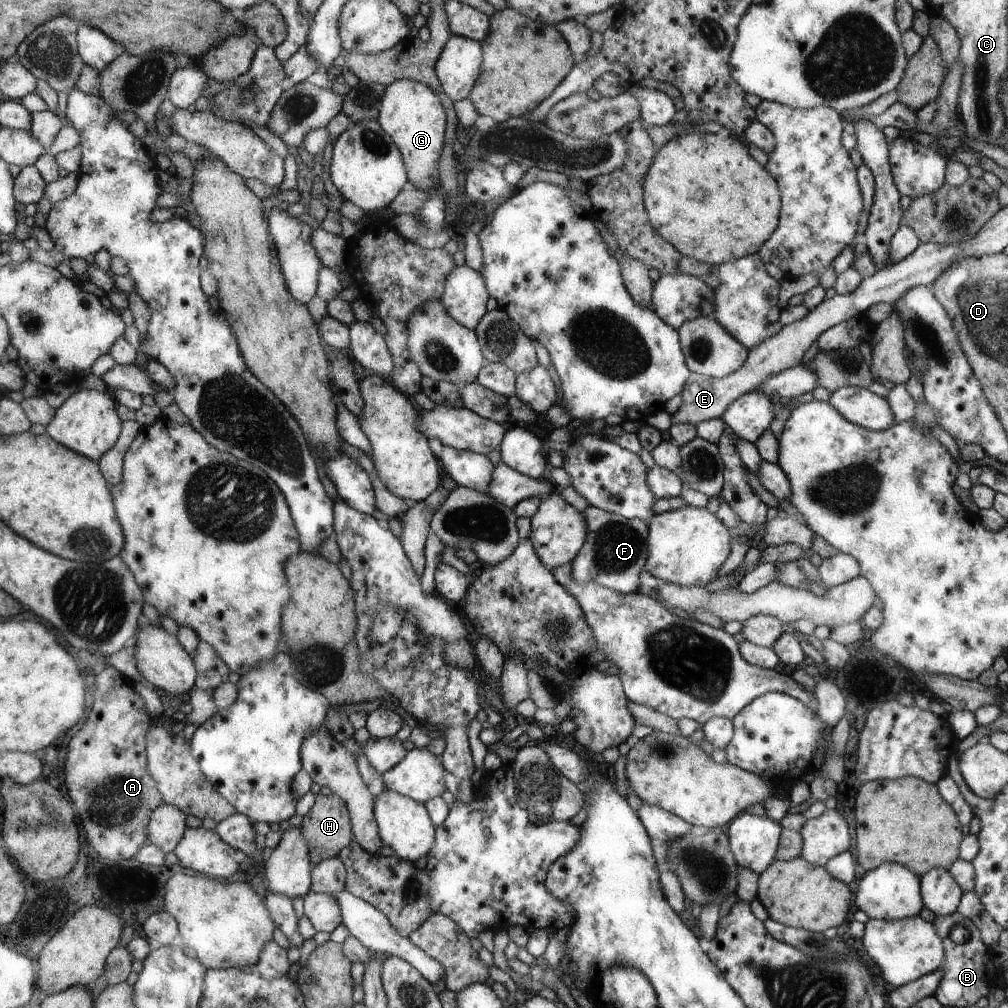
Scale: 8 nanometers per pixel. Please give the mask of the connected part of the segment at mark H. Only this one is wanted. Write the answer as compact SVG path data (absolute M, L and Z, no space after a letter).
M318 794L315 798L315 805L304 816L299 828L302 836L306 839L309 848L309 859L312 866L317 865L324 859L338 857L343 849L354 840L351 829L351 817L348 814L346 803L336 795Z

